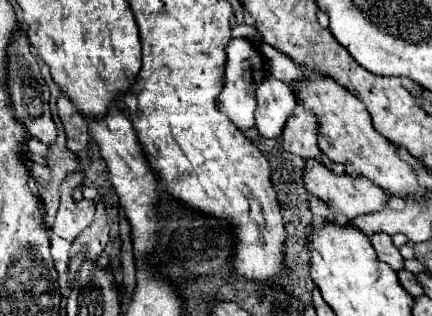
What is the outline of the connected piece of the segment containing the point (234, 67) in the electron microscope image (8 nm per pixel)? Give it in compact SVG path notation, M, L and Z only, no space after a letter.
M229 39L227 47L225 47L225 53L227 53L227 65L225 65L225 85L223 85L223 91L219 95L219 109L221 113L225 113L239 129L251 129L255 125L255 89L257 85L265 79L267 75L267 69L265 69L265 63L261 61L261 55L259 51L249 43L249 39Z

